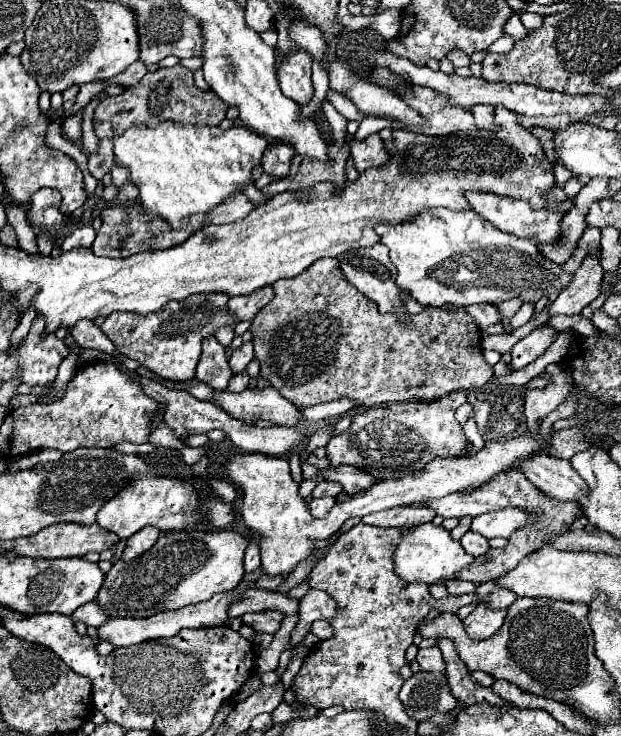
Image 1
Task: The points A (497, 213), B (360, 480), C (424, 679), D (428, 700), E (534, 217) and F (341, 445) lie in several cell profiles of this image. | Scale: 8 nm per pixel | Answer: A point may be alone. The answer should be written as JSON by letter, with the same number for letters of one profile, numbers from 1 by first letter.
{"A":1,"B":2,"C":3,"D":3,"E":1,"F":4}

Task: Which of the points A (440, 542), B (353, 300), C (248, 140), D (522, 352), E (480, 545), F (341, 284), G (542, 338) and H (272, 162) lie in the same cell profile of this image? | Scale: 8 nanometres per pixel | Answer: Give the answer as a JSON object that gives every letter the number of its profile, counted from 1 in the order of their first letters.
{"A":1,"B":2,"C":3,"D":4,"E":5,"F":2,"G":4,"H":6}

